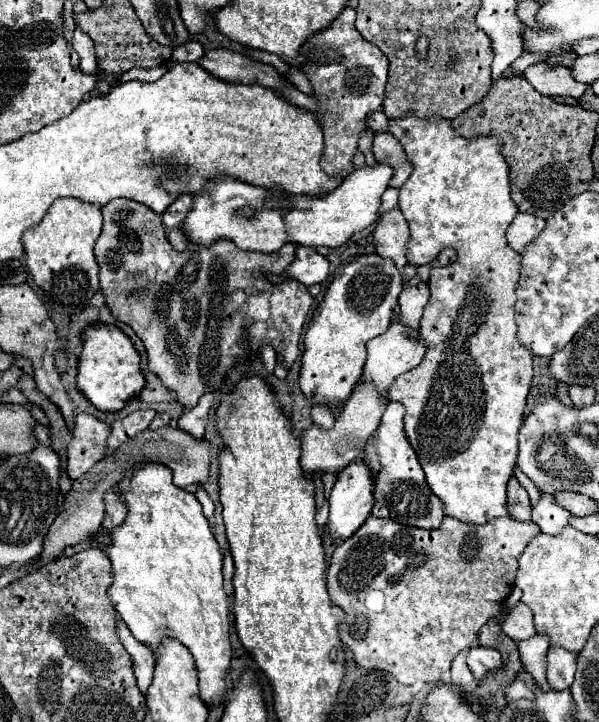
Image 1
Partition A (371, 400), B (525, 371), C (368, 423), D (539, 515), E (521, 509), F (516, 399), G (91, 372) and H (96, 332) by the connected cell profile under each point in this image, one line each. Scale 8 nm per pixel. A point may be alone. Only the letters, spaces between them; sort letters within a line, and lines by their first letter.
A C
B F
D
E
G H

